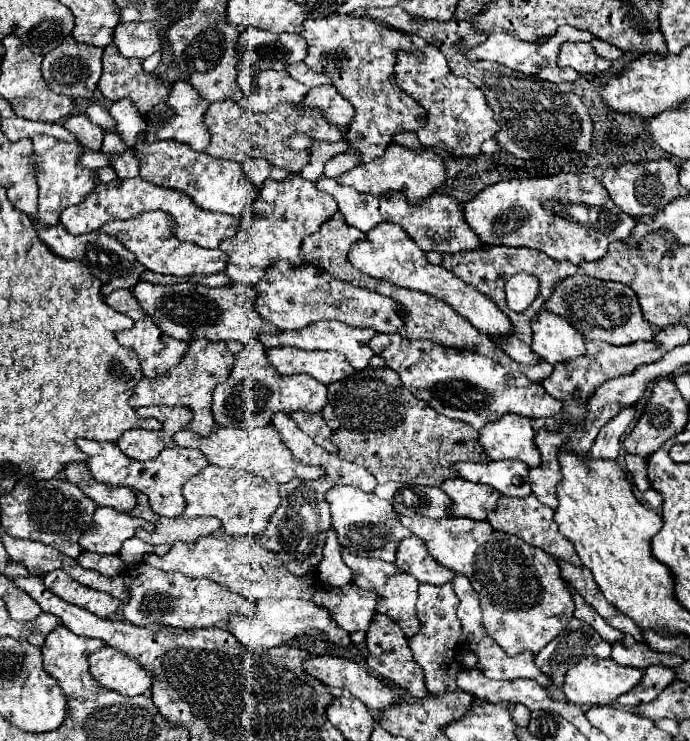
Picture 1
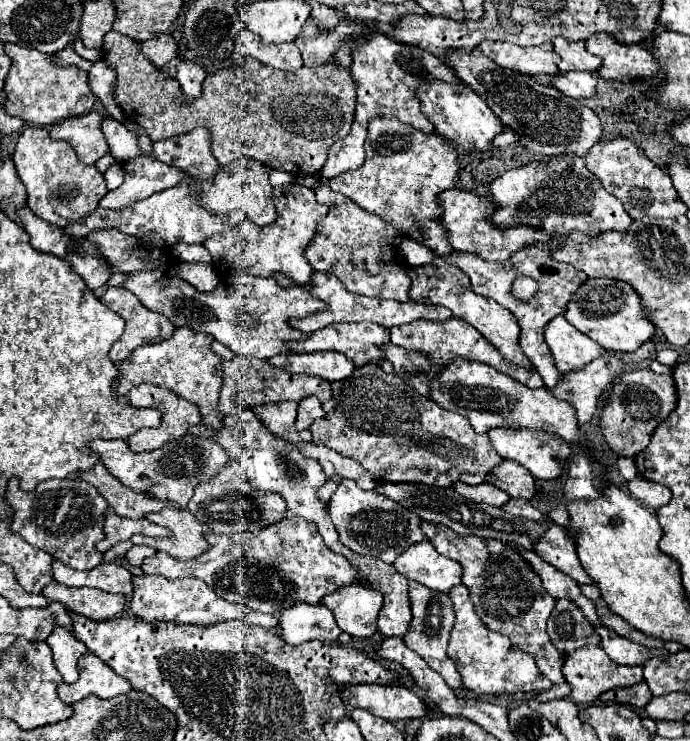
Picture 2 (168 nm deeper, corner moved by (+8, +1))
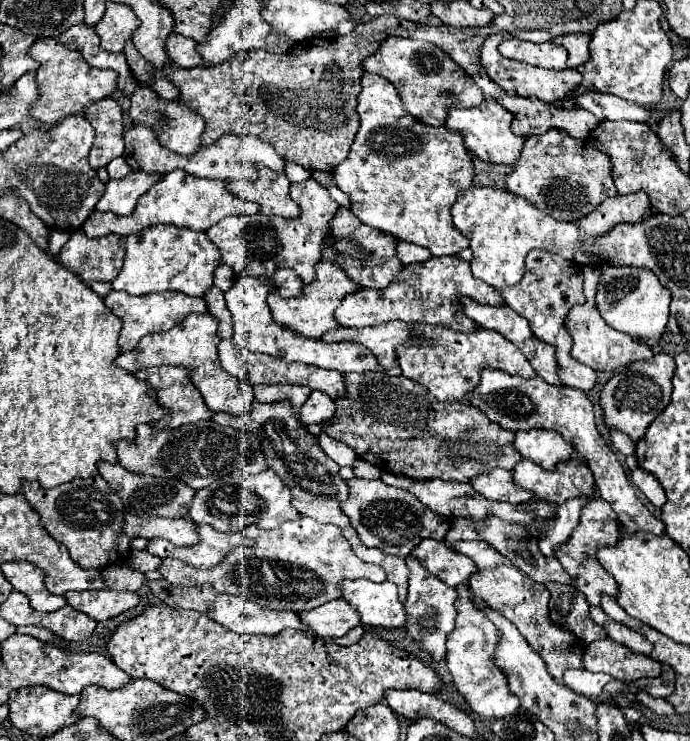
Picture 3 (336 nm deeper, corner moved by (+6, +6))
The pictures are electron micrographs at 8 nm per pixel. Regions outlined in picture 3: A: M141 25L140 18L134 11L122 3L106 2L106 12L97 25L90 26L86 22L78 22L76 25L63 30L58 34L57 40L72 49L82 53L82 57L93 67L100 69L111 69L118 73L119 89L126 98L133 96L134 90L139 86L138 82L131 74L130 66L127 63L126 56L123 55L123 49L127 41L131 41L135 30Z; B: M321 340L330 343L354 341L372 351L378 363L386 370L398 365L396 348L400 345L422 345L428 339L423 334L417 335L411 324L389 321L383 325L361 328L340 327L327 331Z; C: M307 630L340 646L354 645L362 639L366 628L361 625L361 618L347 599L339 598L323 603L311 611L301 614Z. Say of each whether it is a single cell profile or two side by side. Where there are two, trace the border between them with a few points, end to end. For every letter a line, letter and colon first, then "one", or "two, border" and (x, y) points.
A: two, border (94, 27), (94, 31), (100, 40), (100, 47), (103, 50), (122, 53)
B: one
C: two, border (360, 625), (357, 624), (342, 636), (337, 636), (333, 639)

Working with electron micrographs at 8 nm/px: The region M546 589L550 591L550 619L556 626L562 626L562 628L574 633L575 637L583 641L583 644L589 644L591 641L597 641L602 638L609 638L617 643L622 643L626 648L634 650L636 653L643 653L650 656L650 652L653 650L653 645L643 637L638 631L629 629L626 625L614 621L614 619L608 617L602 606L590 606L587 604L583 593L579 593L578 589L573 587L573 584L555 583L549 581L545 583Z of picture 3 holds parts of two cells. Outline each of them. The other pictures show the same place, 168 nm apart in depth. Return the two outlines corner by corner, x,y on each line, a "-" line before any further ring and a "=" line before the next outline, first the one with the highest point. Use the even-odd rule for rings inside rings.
545,583
546,589
550,591
550,619
556,626
574,633
575,637
589,644
607,638
607,633
601,629
590,616
590,605
587,604
583,593
579,593
573,584
=
590,606
590,616
592,620
599,625
604,632
607,633
607,638
622,643
626,648
634,650
636,653
643,653
650,656
650,652
653,650
653,645
643,637
638,631
629,629
626,625
614,621
614,619
608,617
602,606

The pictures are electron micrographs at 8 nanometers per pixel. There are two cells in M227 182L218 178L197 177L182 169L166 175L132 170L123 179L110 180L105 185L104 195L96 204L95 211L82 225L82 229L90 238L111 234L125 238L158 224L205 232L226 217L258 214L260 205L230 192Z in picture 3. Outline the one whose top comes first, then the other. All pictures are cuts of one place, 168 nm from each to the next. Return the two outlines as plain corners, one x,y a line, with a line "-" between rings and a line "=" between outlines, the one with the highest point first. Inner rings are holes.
182,169
171,171
166,175
161,175
160,180
139,197
137,205
130,215
118,216
114,213
101,213
95,210
86,219
82,229
84,234
90,238
111,234
125,238
158,224
176,225
176,227
205,232
226,217
258,214
260,205
246,201
238,194
230,192
227,182
227,180
218,178
197,177
=
135,171
123,179
110,180
105,185
105,192
95,206
101,213
114,213
114,215
130,215
134,211
137,201
143,193
152,188
160,180
161,174
147,174

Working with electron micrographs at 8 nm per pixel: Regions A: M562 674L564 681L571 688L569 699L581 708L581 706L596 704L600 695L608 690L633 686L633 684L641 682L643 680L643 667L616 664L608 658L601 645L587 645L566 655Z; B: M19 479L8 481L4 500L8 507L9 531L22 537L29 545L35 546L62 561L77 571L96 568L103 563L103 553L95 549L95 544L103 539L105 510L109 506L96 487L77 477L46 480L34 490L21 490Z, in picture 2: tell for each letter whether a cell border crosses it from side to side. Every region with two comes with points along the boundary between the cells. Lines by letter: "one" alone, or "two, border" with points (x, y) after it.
A: one
B: one

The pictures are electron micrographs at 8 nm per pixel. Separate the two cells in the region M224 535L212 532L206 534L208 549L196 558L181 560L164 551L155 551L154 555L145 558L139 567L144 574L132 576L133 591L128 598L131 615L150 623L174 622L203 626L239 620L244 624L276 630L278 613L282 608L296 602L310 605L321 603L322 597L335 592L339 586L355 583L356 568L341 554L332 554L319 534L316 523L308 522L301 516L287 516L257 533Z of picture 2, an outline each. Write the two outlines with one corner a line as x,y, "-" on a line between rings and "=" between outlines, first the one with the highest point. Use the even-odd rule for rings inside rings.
287,516
257,533
224,535
206,534
208,549
196,558
181,560
167,552
155,551
139,568
144,574
162,575
168,580
197,578
224,600
272,614
278,614
282,608
296,602
321,603
322,597
335,592
339,586
355,583
356,568
341,554
332,554
316,523
301,516
=
142,574
142,576
132,576
132,586
132,595
128,598
128,609
131,615
141,618
145,622
174,622
211,626
211,624
218,622
239,620
244,624
256,624
267,629
276,630
277,627
278,614
257,612
245,604
224,600
209,589
204,581
194,577
168,580
162,575

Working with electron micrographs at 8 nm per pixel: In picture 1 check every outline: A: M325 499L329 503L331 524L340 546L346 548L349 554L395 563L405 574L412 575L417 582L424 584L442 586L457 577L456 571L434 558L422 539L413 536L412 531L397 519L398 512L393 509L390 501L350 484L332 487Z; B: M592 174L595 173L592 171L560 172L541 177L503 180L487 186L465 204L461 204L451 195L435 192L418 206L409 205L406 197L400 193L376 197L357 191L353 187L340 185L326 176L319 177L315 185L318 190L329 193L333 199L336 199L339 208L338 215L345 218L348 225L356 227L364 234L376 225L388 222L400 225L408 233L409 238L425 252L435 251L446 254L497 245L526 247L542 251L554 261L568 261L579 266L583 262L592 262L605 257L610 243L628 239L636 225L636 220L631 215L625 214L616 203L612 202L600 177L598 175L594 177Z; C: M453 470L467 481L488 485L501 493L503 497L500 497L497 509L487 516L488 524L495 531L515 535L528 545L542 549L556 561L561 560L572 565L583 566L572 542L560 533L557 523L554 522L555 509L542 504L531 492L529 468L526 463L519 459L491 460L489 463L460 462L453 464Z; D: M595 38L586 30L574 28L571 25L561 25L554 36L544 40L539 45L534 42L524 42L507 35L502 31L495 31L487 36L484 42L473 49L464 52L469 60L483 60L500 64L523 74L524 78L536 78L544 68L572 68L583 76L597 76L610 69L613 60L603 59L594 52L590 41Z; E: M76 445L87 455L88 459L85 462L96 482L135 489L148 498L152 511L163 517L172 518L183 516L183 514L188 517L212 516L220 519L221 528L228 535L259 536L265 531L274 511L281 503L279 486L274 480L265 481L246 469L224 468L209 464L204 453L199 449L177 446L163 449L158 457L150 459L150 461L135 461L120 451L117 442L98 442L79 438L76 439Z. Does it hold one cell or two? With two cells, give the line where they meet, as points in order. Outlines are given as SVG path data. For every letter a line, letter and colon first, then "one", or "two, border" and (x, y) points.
A: two, border (412, 536), (404, 538), (396, 546), (395, 562)
B: two, border (463, 204), (465, 221), (483, 245)
C: two, border (531, 493), (522, 497), (503, 496)
D: two, border (588, 42), (581, 40), (566, 41), (558, 49), (556, 55), (557, 66)
E: two, border (209, 464), (199, 470), (182, 486), (182, 494), (186, 504), (183, 510), (184, 513)

